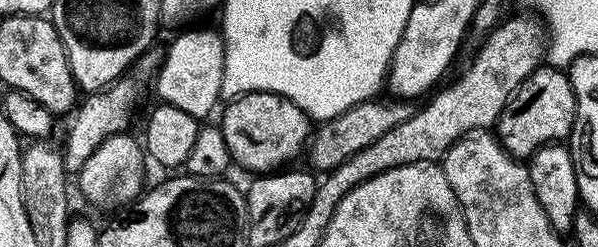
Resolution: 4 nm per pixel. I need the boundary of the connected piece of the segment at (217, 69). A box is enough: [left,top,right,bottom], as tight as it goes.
[153,29,225,120]

